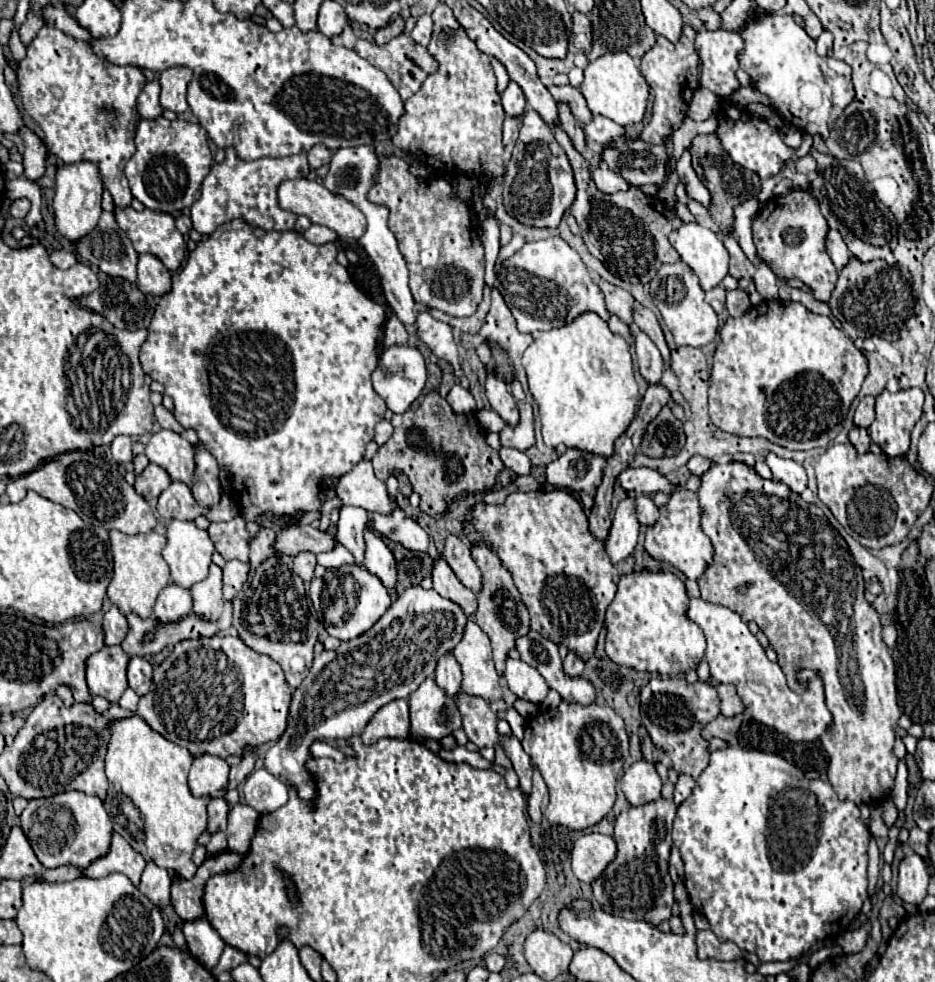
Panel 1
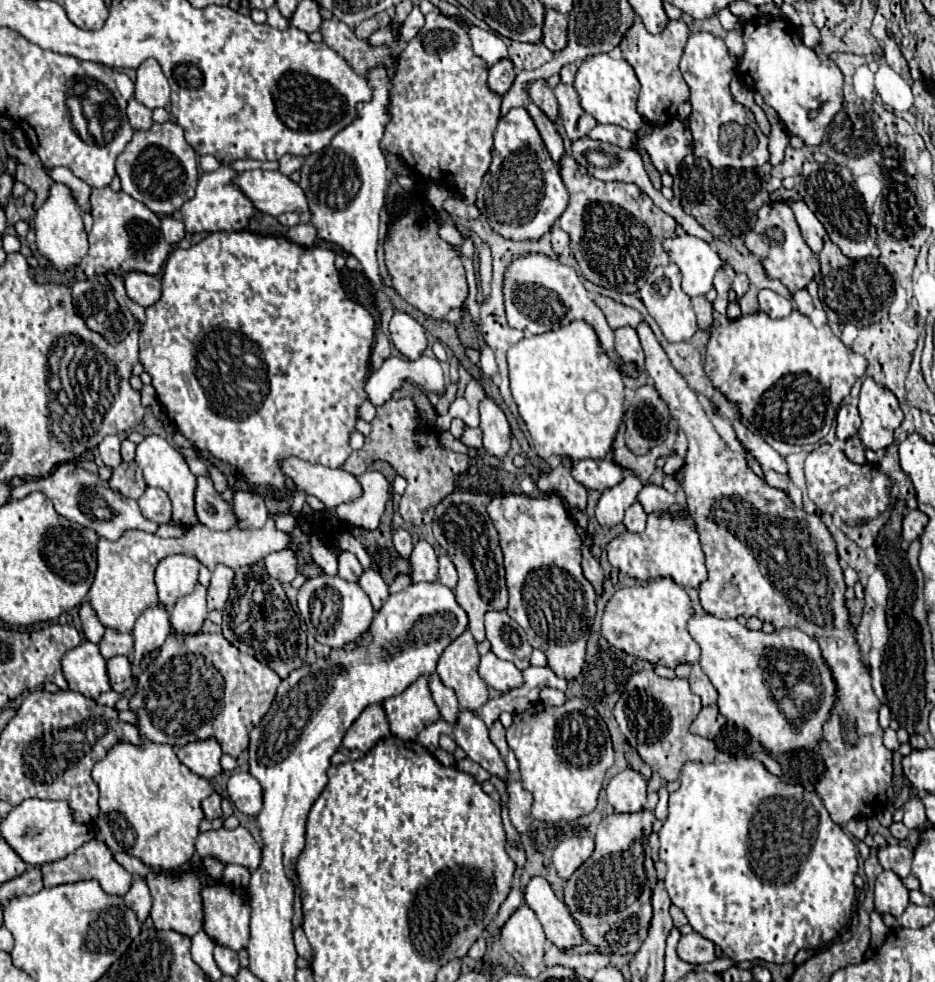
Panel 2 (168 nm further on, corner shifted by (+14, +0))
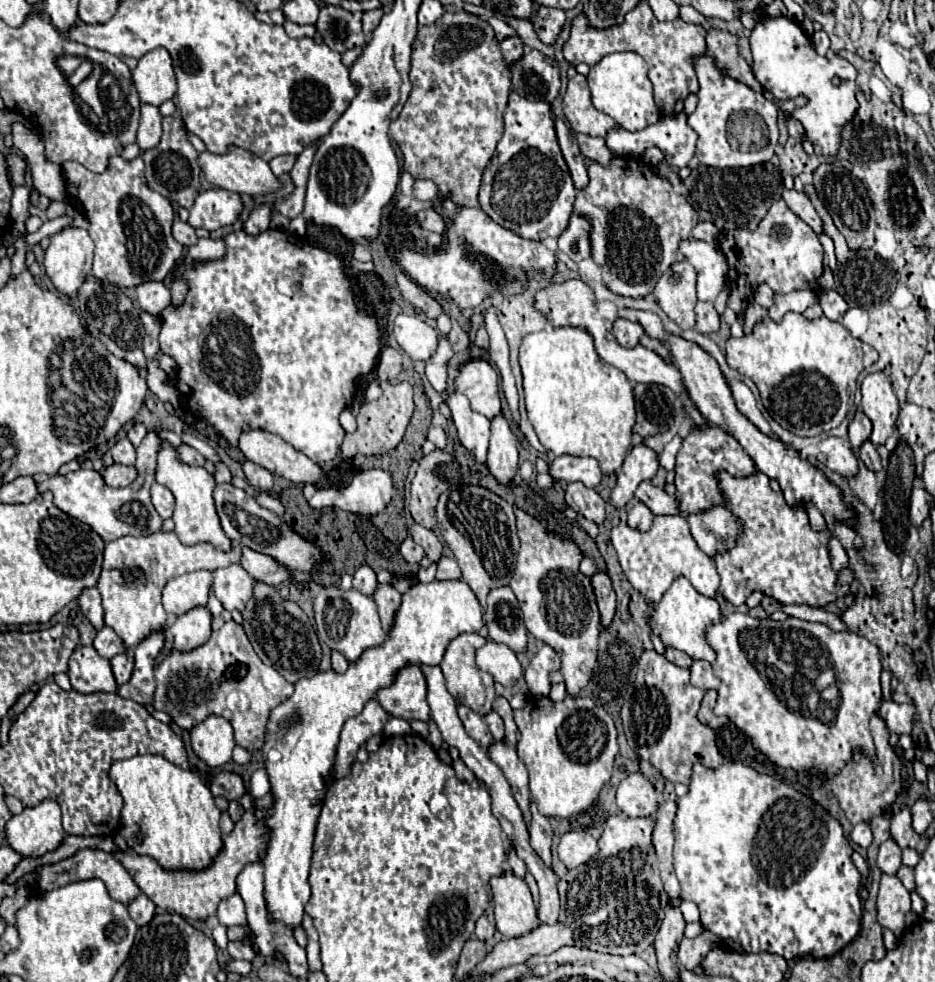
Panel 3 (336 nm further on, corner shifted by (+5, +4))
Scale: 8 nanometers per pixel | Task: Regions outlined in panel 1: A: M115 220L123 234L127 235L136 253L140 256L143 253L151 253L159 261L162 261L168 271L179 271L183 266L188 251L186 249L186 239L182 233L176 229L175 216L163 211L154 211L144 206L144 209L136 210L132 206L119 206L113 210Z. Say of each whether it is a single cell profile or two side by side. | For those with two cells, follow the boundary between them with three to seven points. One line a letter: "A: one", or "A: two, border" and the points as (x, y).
A: one

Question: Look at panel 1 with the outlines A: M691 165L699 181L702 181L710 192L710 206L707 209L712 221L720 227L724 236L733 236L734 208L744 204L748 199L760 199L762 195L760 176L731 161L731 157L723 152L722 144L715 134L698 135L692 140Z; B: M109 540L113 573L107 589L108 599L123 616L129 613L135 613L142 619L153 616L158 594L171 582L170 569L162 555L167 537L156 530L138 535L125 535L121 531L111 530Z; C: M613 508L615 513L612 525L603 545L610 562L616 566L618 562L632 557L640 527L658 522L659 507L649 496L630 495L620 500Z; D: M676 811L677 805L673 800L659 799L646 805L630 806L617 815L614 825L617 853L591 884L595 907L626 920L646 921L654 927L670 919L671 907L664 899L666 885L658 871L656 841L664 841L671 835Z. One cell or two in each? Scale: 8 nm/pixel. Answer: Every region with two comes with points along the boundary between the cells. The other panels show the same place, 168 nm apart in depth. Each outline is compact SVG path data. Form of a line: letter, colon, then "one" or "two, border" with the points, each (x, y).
A: one
B: one
C: two, border (634, 496), (636, 517), (641, 525)
D: one

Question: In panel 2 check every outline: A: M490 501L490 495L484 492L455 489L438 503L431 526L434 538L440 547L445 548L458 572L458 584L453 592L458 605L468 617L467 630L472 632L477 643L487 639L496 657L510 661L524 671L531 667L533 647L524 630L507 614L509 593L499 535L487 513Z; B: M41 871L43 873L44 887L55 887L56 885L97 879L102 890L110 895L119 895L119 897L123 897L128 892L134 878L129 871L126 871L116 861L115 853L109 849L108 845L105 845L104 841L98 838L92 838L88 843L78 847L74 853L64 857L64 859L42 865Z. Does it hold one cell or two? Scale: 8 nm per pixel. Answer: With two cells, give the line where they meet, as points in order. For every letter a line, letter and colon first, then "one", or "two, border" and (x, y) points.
A: two, border (506, 610), (492, 609), (483, 616), (484, 631), (487, 638)
B: one

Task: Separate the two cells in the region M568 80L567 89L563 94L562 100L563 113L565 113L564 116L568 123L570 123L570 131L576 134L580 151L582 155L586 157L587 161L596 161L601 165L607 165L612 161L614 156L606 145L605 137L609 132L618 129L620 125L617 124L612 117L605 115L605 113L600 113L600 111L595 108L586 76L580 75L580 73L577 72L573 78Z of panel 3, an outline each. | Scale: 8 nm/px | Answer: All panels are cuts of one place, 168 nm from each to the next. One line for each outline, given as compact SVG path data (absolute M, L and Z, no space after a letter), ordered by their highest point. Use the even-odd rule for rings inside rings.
M577 74L568 79L567 89L563 94L563 113L570 123L573 134L587 134L605 138L609 132L619 128L612 117L600 113L592 102L592 95L586 76Z
M578 133L576 139L580 151L587 161L596 161L601 165L607 165L614 158L606 145L605 138Z

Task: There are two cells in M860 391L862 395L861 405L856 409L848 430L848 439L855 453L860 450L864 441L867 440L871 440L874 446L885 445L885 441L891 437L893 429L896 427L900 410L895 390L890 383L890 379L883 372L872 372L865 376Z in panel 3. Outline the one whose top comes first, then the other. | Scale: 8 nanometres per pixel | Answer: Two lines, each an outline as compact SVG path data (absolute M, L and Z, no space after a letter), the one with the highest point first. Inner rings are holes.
M872 372L863 379L860 391L860 408L872 424L871 443L885 445L896 427L900 410L890 379L883 372Z
M859 407L856 409L854 414L853 420L849 425L848 439L850 440L852 450L857 453L864 441L870 440L872 435L872 424L869 417L863 413L862 408Z

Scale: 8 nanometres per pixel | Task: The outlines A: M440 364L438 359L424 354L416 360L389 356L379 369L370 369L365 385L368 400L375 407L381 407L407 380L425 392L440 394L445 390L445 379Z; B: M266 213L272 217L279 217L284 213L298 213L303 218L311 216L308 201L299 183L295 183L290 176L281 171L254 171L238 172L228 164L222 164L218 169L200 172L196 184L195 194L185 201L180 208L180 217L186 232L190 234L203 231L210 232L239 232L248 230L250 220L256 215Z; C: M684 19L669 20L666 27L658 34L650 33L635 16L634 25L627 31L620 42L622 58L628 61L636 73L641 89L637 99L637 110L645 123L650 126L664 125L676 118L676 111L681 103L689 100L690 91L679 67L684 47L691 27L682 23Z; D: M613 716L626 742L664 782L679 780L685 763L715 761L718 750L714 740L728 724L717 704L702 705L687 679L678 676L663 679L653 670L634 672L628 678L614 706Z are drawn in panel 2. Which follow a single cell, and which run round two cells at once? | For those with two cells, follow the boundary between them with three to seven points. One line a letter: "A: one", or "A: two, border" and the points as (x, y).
A: one
B: two, border (239, 173), (234, 179), (235, 184), (259, 211)
C: one
D: two, border (702, 705), (689, 724), (688, 729), (693, 734), (698, 734), (713, 741)

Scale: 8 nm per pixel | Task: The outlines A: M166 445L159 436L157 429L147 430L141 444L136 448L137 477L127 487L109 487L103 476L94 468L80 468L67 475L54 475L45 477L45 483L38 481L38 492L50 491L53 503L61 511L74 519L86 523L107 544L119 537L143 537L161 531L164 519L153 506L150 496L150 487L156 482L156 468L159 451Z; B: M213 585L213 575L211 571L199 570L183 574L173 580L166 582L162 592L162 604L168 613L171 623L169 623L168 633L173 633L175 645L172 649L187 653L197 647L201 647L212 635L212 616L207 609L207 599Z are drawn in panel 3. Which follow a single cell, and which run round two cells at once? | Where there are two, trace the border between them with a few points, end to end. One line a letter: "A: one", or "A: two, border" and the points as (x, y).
A: one
B: two, border (205, 606), (194, 606), (172, 620)

